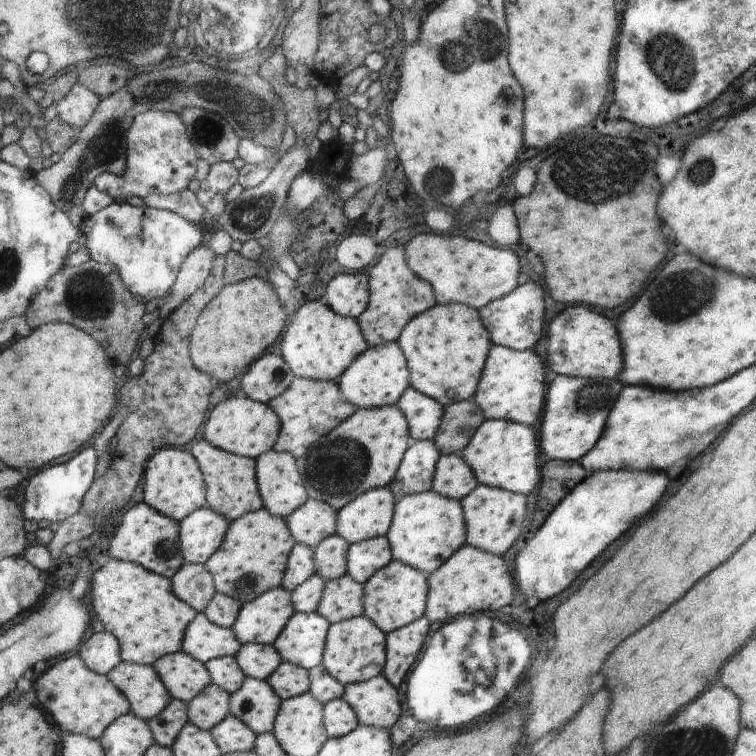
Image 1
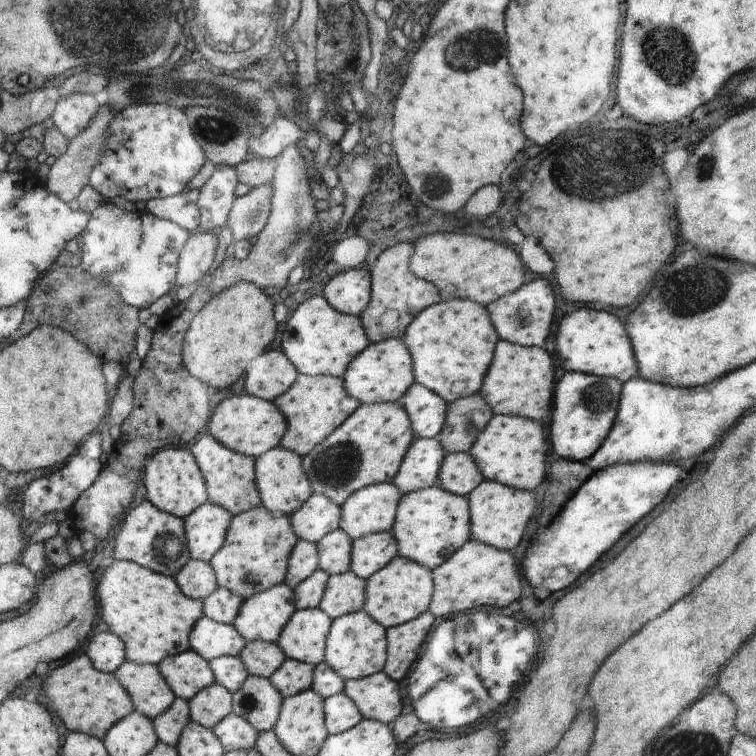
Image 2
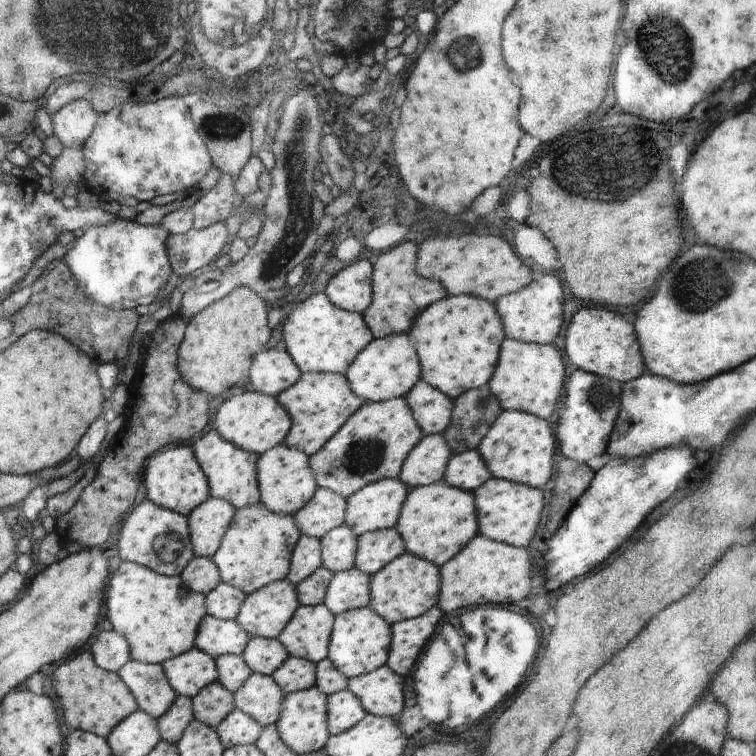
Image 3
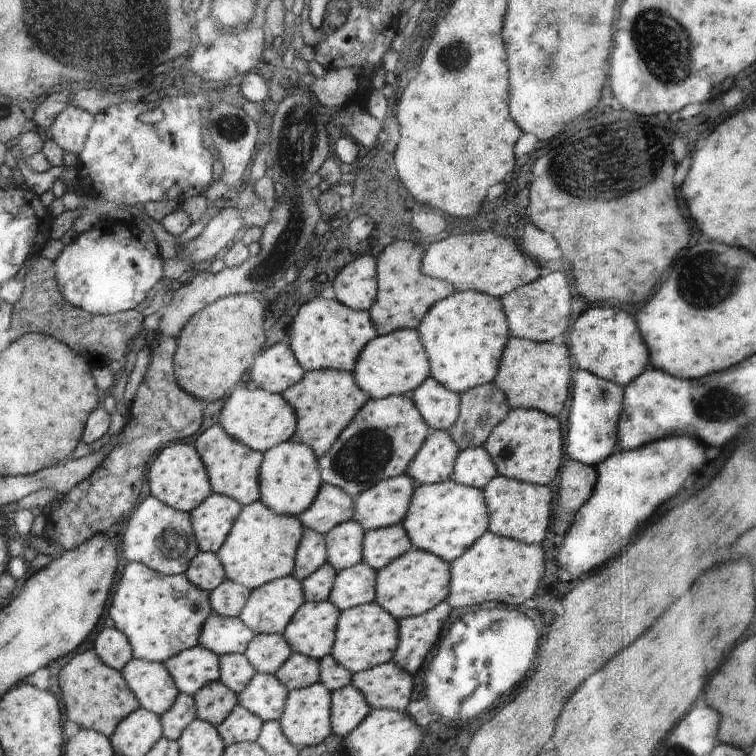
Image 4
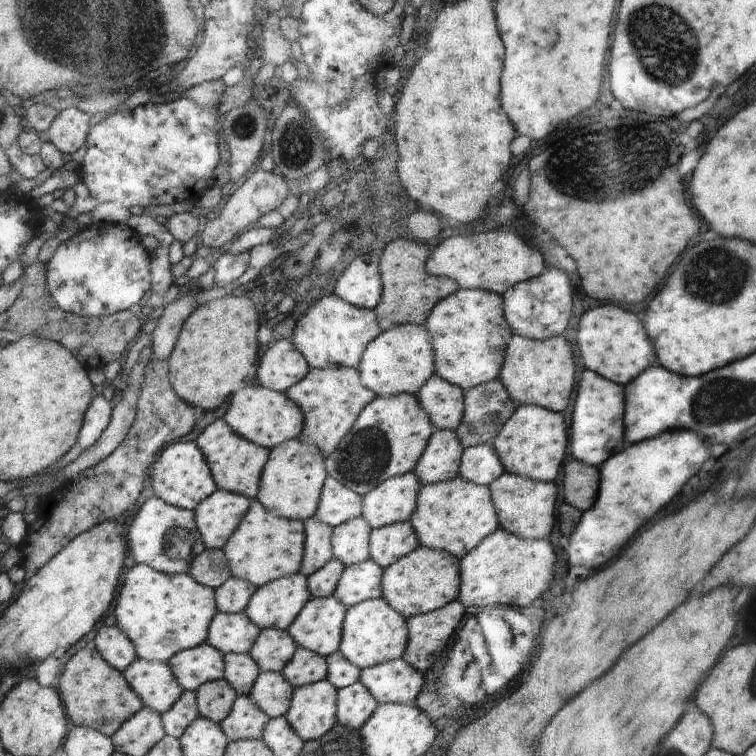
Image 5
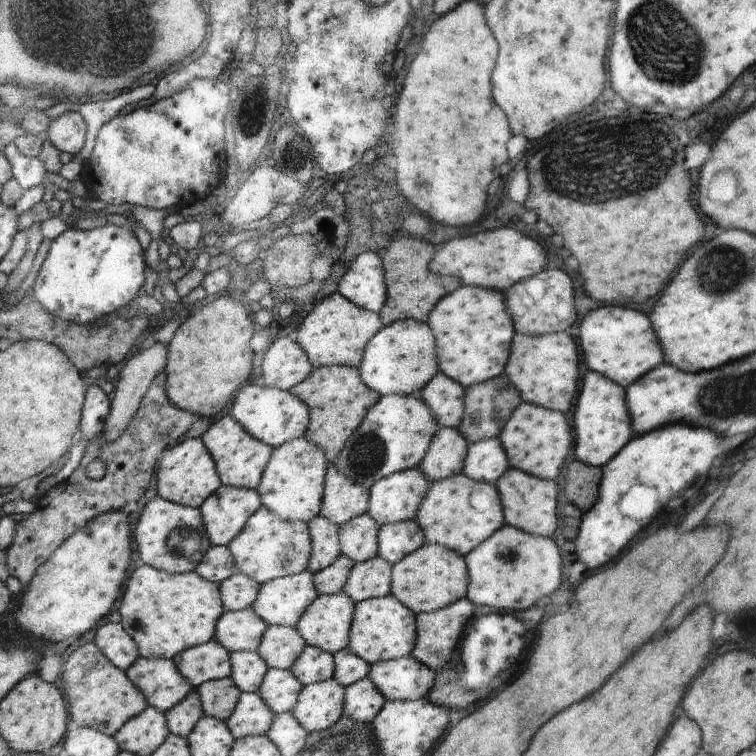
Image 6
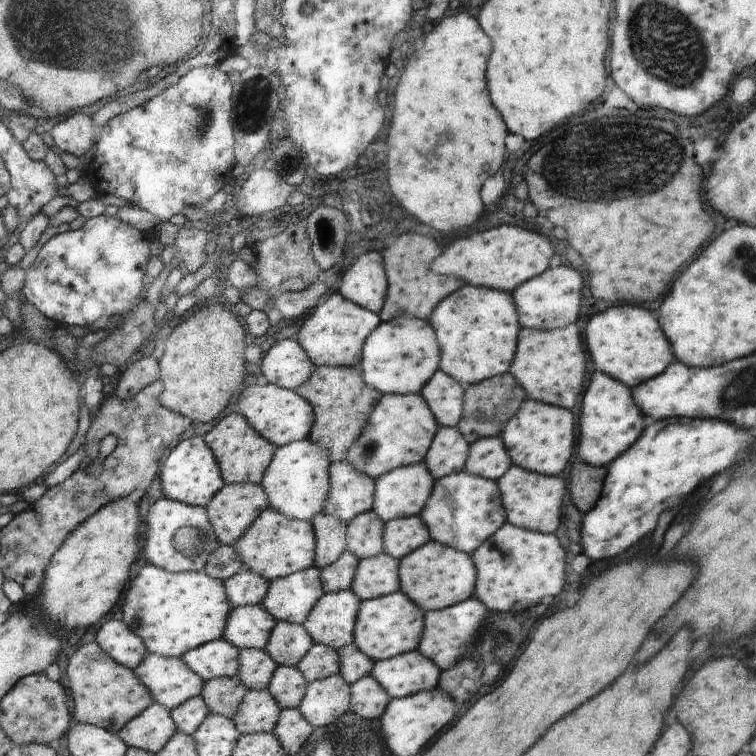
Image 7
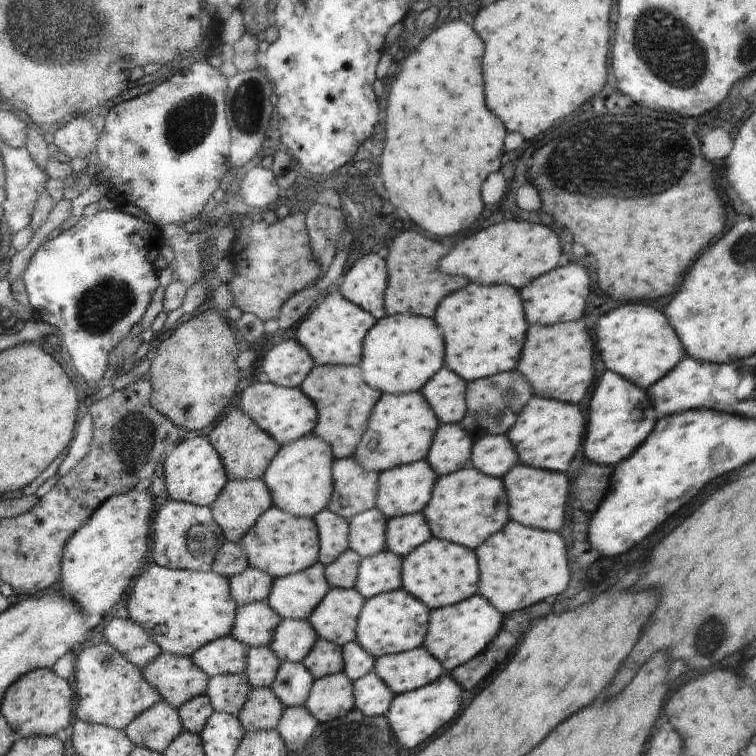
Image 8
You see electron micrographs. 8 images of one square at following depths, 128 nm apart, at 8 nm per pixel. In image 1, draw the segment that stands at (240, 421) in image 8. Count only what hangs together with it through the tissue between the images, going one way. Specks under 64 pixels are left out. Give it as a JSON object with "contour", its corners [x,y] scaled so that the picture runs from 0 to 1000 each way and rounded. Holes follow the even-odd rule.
{"contour":[[[267,581],[255,591],[255,599],[263,607],[274,632],[275,669],[280,671],[280,675],[308,689],[321,684],[323,680],[349,672],[339,635],[339,607],[323,606],[300,595],[286,593],[272,581]]]}

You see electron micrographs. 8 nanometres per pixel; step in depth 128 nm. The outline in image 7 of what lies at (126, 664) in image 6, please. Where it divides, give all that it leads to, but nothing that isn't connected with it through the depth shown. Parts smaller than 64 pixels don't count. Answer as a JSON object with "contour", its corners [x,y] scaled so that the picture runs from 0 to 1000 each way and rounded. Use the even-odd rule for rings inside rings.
{"contour":[[[164,819],[143,821],[131,833],[127,847],[144,866],[148,866],[148,870],[169,881],[172,886],[180,886],[183,881],[188,881],[198,864],[190,844],[180,839]]]}

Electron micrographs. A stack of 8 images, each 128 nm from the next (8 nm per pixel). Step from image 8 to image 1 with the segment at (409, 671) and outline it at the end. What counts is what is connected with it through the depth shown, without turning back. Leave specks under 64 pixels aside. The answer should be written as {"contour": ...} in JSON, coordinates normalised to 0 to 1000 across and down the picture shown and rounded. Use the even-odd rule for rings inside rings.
{"contour":[[[508,893],[485,901],[456,905],[455,926],[470,939],[475,958],[517,964],[529,950],[525,910]]]}

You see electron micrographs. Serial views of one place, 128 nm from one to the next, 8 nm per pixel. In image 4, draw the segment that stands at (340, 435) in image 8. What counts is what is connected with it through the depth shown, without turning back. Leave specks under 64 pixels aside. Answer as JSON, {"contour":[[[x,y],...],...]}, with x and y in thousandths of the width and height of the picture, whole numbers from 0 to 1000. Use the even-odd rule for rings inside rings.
{"contour":[[[439,488],[406,491],[401,503],[393,505],[373,521],[373,526],[394,549],[394,567],[386,574],[386,585],[402,586],[413,591],[418,606],[426,606],[443,587],[444,581],[468,553],[471,545],[489,529],[485,517],[476,516],[470,496]]]}

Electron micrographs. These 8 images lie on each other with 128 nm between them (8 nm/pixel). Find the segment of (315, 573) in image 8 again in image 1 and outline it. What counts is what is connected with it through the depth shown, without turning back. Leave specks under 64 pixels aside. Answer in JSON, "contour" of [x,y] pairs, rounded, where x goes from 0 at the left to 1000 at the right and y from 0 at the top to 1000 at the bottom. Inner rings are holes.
{"contour":[[[374,775],[365,776],[333,796],[321,798],[307,833],[319,853],[361,853],[386,812],[390,812],[390,803],[385,783]]]}

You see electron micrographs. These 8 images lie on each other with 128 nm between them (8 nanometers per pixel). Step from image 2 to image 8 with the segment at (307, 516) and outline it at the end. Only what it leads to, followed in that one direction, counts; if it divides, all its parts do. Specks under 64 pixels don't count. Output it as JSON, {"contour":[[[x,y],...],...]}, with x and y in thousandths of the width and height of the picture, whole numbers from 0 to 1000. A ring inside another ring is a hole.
{"contour":[[[475,601],[443,607],[439,614],[440,651],[433,673],[462,689],[471,680],[496,673],[501,627],[475,611]]]}

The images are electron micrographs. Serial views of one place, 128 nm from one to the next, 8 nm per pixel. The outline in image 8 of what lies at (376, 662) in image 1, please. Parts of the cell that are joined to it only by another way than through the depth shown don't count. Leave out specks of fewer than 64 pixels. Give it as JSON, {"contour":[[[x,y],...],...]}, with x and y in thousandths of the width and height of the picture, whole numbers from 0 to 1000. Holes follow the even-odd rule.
{"contour":[[[534,778],[491,790],[475,817],[472,849],[492,869],[508,869],[558,856],[563,847],[570,804]]]}

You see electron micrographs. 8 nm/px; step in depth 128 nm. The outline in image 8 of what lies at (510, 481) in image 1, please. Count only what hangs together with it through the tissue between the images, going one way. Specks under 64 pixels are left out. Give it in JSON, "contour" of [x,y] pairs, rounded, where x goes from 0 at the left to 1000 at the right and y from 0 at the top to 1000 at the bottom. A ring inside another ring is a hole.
{"contour":[[[706,522],[701,526],[683,560],[683,569],[672,569],[677,590],[687,601],[687,612],[704,619],[747,626],[754,619],[757,606],[767,595],[772,574],[772,550],[762,534],[741,532],[731,526]]]}

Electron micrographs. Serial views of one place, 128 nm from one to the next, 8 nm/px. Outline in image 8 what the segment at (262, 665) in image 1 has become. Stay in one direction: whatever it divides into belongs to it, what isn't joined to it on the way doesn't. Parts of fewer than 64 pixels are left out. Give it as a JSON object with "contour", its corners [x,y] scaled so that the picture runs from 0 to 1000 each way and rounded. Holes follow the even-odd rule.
{"contour":[[[378,817],[366,829],[356,857],[368,866],[372,876],[398,877],[413,861],[419,844],[407,821]]]}

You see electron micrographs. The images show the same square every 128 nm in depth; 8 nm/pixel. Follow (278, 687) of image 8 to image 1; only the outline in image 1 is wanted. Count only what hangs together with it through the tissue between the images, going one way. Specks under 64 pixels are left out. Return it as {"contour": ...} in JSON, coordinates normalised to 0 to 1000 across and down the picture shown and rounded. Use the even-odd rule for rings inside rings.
{"contour":[[[324,896],[320,910],[306,919],[304,947],[327,956],[340,972],[360,970],[373,925],[353,899]]]}

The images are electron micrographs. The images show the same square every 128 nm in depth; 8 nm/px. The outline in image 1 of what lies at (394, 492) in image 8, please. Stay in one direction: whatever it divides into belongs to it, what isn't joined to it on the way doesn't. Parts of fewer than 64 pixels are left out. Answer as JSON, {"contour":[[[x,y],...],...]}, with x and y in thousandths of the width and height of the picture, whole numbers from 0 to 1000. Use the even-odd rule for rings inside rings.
{"contour":[[[515,643],[480,651],[447,676],[447,706],[464,718],[511,709],[517,701],[525,665]]]}

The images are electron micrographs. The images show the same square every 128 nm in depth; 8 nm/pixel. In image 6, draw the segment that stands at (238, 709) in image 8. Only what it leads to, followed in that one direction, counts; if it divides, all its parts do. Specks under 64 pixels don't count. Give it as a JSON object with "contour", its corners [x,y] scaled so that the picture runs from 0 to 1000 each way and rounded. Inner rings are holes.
{"contour":[[[307,896],[271,902],[261,914],[267,922],[272,946],[298,954],[304,952],[323,917]]]}

